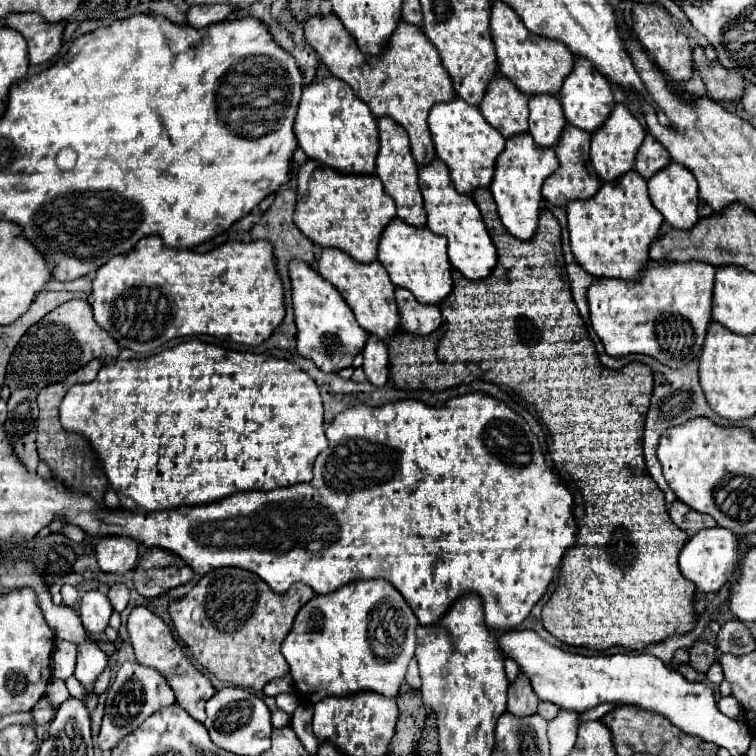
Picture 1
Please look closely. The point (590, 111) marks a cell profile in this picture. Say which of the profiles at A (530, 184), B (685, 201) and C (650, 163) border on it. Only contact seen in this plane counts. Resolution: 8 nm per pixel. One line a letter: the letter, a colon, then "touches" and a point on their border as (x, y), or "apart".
A: apart
B: apart
C: apart

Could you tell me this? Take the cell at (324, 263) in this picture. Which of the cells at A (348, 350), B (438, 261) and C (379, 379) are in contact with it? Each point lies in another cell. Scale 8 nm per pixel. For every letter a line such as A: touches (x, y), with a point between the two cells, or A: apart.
A: touches (341, 297)
B: touches (387, 271)
C: touches (377, 336)

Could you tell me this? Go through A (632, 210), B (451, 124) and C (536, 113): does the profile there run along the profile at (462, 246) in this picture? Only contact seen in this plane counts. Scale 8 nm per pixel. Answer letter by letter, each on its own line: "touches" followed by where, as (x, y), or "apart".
A: apart
B: touches (450, 177)
C: apart

